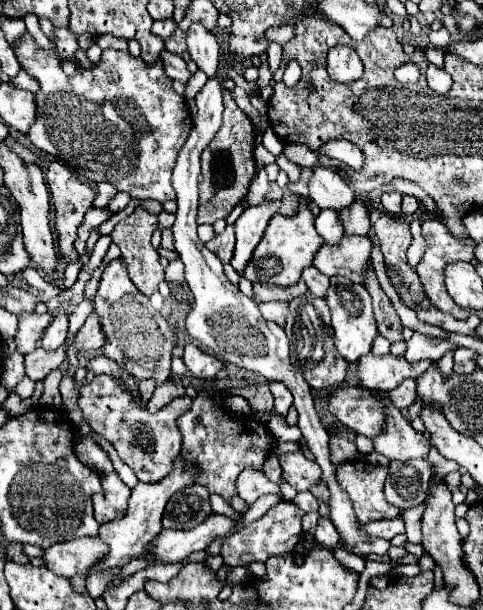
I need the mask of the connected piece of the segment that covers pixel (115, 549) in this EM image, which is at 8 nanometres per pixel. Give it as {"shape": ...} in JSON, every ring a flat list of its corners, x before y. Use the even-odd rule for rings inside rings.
{"shape":[[181,457,175,461,175,469,159,483,139,483,133,491,131,491,131,497,129,497,129,505,127,505,127,511,121,519,113,519,109,523,103,523,99,527,99,539,105,541,107,545,107,555,103,559,99,559,99,563,95,563,87,573,83,575,75,575,69,579,71,587,77,591,77,593,87,593,87,579,89,575,93,573,101,573,101,571,109,571,109,569,117,569,117,567,123,567,127,565,133,557,139,557,141,553,147,553,149,547,151,547,151,541,161,533,161,515,163,515,163,509,169,501,169,497,179,491,181,487,187,487,193,483,193,477,195,477,197,469,193,465,187,465]]}

